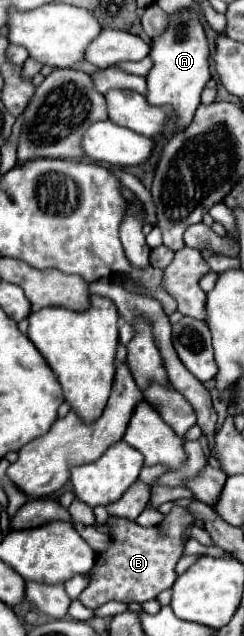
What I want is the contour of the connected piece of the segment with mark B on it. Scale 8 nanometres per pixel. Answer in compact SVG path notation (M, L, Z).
M175 505L165 519L155 527L141 527L129 519L109 517L107 527L111 533L111 541L107 551L93 565L93 571L87 575L89 585L79 595L81 603L89 609L97 609L109 601L121 603L143 603L155 599L161 591L171 589L177 579L175 565L183 555L187 543L187 529L193 525L195 517L187 507Z

